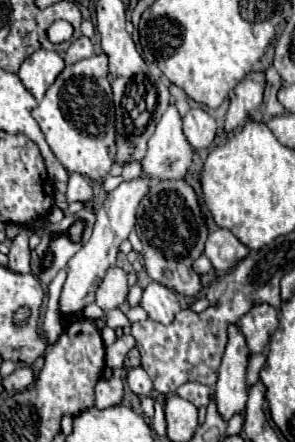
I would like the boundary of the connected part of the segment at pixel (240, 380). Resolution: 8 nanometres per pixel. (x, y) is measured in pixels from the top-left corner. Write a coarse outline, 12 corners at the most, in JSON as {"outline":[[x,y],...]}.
{"outline":[[230,326],[214,402],[224,422],[248,400],[246,340]]}

